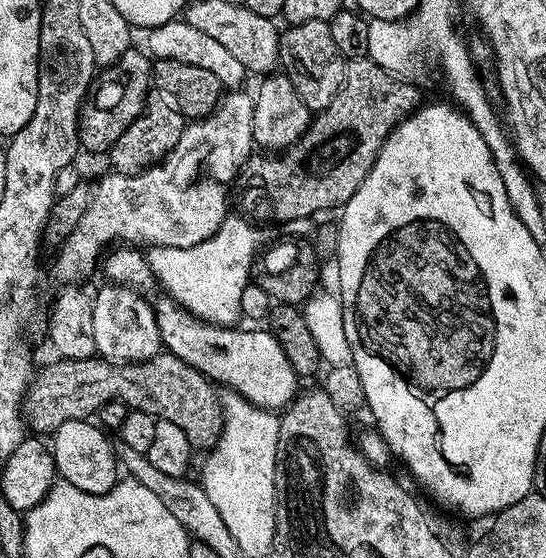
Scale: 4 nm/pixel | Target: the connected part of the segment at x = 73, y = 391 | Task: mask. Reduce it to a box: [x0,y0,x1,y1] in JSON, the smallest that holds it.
[22,352,222,452]

